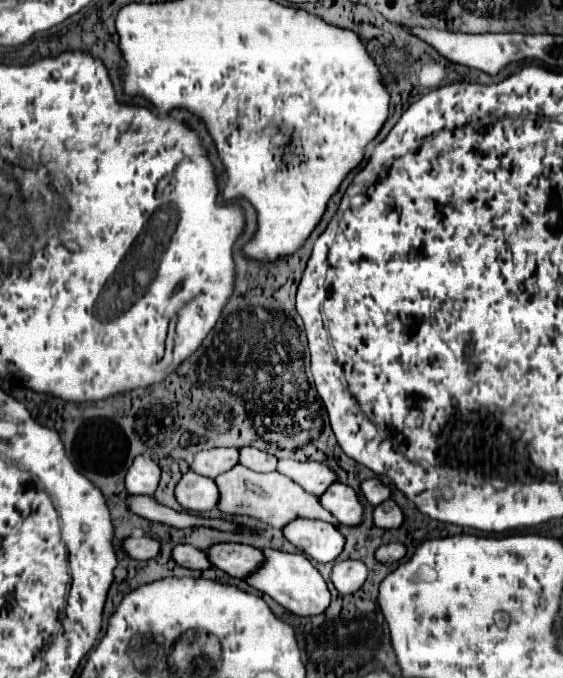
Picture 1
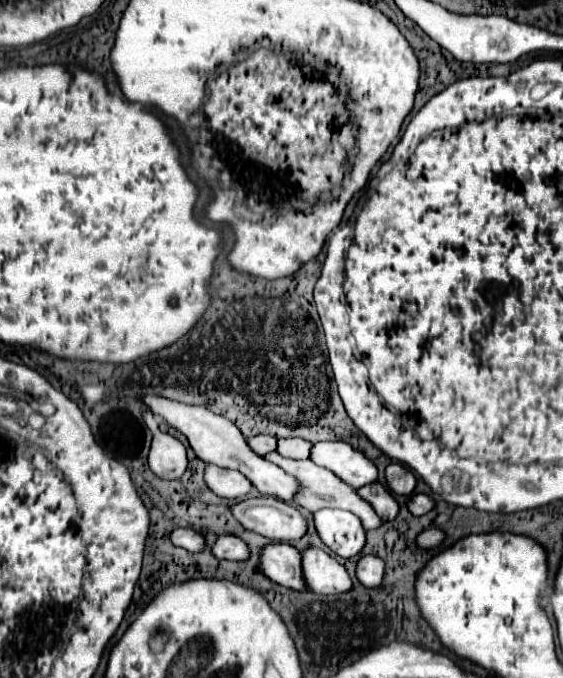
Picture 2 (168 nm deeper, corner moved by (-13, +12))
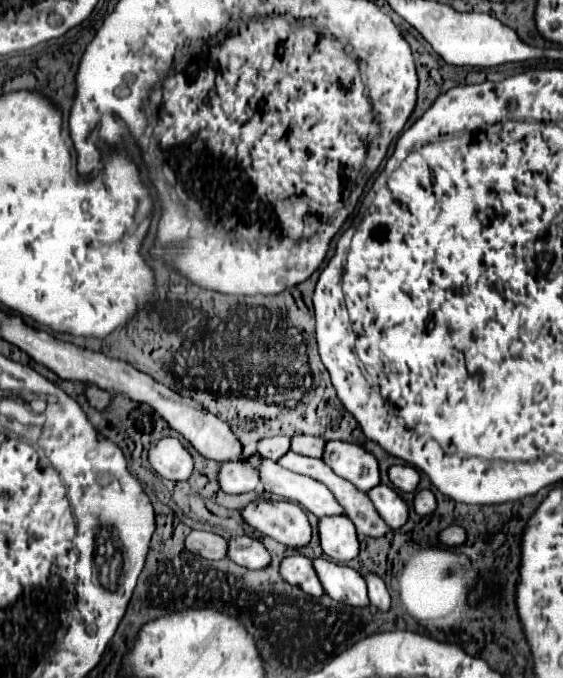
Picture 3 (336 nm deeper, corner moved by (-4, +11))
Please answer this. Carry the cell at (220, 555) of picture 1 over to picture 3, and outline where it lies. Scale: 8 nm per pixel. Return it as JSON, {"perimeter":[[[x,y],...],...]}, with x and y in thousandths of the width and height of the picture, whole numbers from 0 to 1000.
{"perimeter":[[[522,817],[522,820],[508,820],[497,829],[497,850],[519,861],[529,864],[536,873],[544,873],[547,879],[561,879],[568,882],[575,876],[568,855],[561,850],[561,844],[554,841],[554,829],[551,823],[536,820],[536,817]]]}

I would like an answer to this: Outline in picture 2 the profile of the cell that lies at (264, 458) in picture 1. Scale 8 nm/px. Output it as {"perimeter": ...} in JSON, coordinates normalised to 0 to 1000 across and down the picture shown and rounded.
{"perimeter":[[[496,647],[492,668],[517,674],[517,677],[549,677],[552,659],[556,659],[556,653],[549,653],[542,647]]]}

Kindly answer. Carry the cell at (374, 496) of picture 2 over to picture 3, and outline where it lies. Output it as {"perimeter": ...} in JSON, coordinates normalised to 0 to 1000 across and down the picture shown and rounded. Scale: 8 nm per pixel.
{"perimeter":[[[668,717],[654,726],[654,735],[661,737],[668,755],[693,779],[710,779],[725,767],[725,746],[718,737],[693,720],[693,717]]]}

